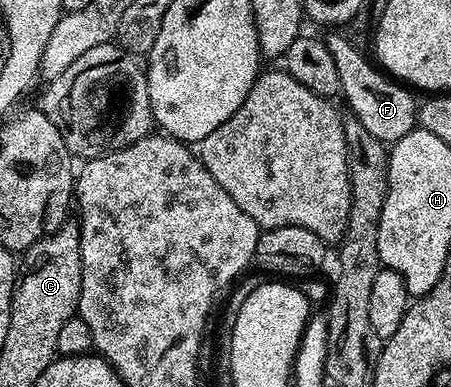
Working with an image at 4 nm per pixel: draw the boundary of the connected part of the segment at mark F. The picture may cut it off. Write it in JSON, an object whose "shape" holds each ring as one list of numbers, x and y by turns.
{"shape":[[339,32,328,33,325,41,337,64,337,76,341,76,341,98,347,101,346,109,365,124,365,129,384,144,401,140,417,126,417,99,404,83,388,76,370,57,366,58,357,47,351,46]]}

